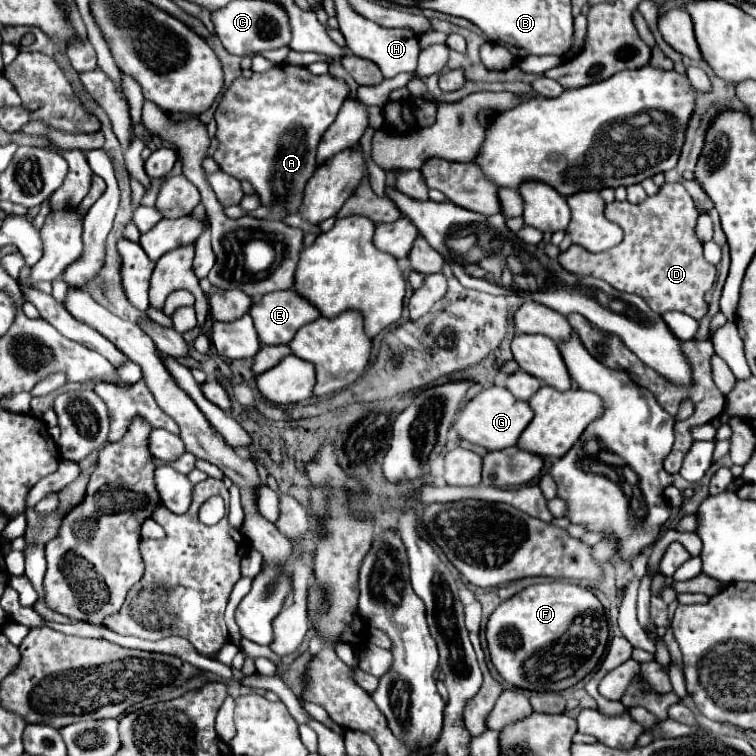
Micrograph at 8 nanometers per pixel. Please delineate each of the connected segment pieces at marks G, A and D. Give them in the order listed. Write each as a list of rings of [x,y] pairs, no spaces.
[[[487,387],[475,399],[471,399],[457,415],[453,429],[459,433],[461,439],[467,439],[475,445],[485,447],[487,451],[499,451],[513,447],[523,433],[523,429],[533,419],[533,409],[527,401],[517,401],[507,387]]]
[[[291,63],[273,65],[271,69],[253,73],[251,77],[237,77],[225,89],[215,111],[215,139],[219,145],[213,153],[213,161],[227,175],[239,181],[249,181],[259,195],[261,205],[269,209],[271,219],[281,221],[287,215],[299,213],[303,203],[303,189],[317,169],[317,145],[327,127],[335,121],[347,97],[349,85],[345,83],[345,79],[329,73],[313,75],[307,67],[295,67]]]
[[[665,183],[657,195],[637,205],[613,201],[605,207],[605,217],[623,229],[619,247],[605,253],[587,253],[571,245],[557,259],[563,269],[603,279],[621,292],[641,295],[657,313],[681,311],[693,319],[703,319],[707,315],[705,293],[713,287],[717,271],[703,259],[703,245],[695,235],[699,213],[685,187],[681,183]]]

